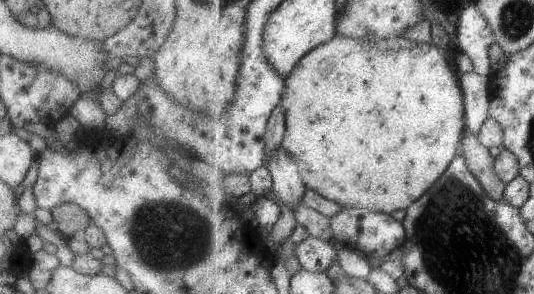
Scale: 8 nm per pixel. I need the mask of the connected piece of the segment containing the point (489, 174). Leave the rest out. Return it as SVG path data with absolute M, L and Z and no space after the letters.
M467 128L463 135L462 150L461 157L467 159L471 172L486 189L486 195L494 201L504 200L506 184L495 173L496 158L491 155L490 149L481 143L479 137L471 133L471 129Z

